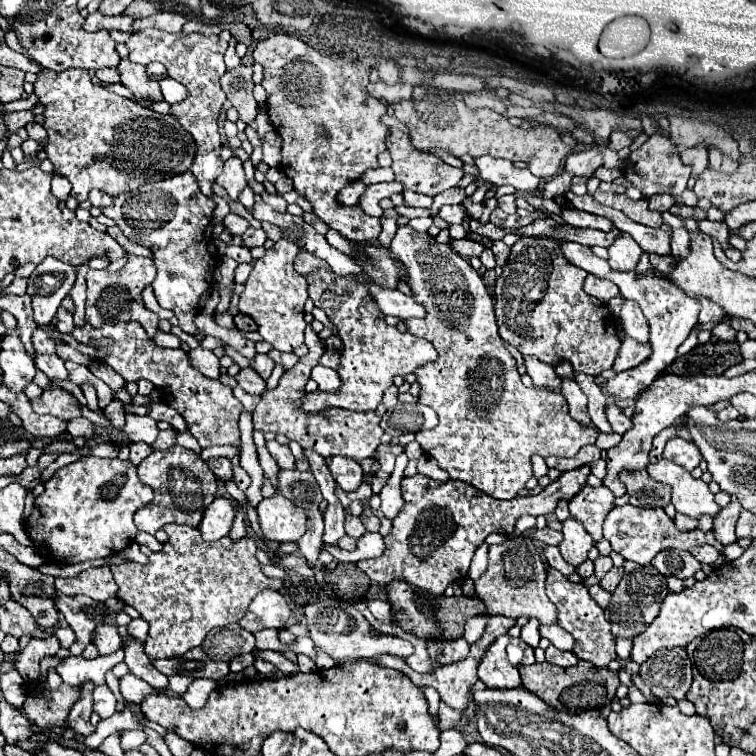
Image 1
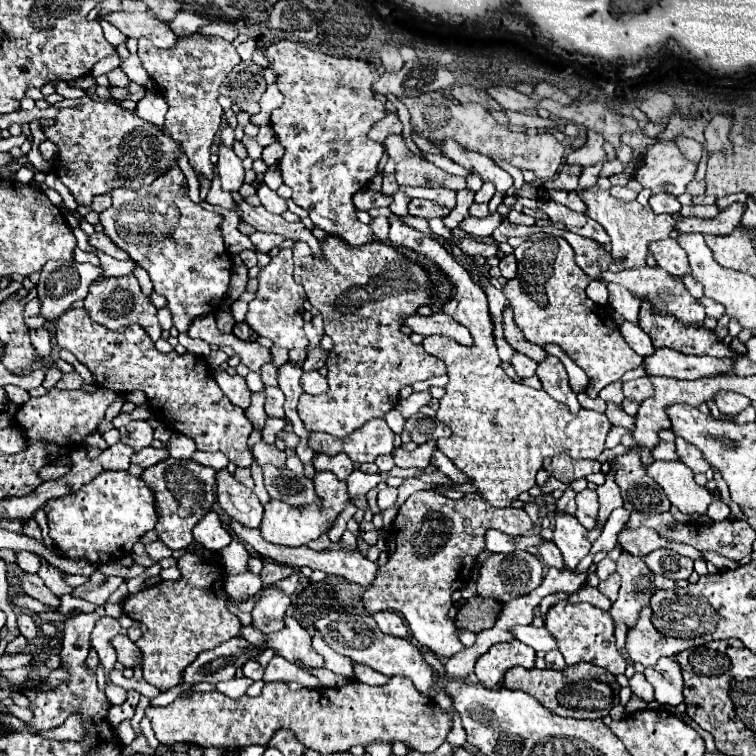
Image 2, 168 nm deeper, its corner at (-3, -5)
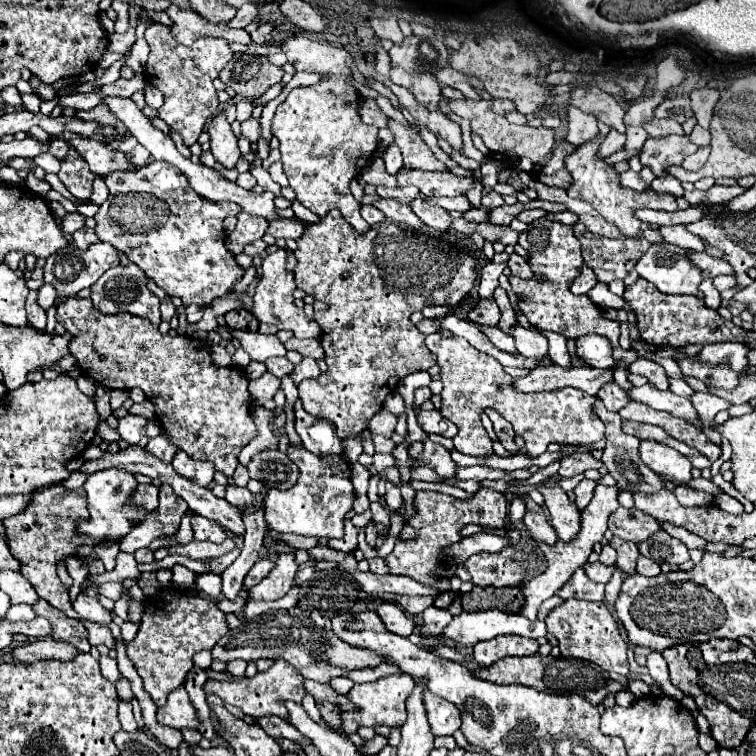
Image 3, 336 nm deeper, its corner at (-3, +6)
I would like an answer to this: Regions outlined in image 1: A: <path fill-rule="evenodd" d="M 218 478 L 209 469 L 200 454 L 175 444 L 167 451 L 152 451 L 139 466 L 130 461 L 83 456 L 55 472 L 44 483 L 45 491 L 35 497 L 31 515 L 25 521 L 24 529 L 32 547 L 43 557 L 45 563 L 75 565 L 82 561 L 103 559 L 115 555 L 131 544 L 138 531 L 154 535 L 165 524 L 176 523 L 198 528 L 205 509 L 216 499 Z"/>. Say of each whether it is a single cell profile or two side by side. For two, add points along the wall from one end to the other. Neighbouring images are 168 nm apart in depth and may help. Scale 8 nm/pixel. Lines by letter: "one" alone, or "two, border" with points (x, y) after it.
A: two, border (137, 466), (138, 478), (153, 491), (152, 498), (133, 514), (133, 522), (138, 530)

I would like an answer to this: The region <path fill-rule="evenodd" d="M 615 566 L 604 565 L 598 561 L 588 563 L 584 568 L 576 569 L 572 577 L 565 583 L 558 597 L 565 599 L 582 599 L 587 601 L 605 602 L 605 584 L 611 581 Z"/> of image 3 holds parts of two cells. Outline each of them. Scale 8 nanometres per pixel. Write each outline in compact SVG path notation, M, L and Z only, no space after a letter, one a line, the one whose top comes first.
M600 561L592 564L587 562L587 565L584 565L583 569L590 580L601 584L608 584L615 572L615 566L604 565Z
M580 568L576 569L570 580L560 588L557 594L562 600L575 598L605 602L605 584L590 580L584 569Z

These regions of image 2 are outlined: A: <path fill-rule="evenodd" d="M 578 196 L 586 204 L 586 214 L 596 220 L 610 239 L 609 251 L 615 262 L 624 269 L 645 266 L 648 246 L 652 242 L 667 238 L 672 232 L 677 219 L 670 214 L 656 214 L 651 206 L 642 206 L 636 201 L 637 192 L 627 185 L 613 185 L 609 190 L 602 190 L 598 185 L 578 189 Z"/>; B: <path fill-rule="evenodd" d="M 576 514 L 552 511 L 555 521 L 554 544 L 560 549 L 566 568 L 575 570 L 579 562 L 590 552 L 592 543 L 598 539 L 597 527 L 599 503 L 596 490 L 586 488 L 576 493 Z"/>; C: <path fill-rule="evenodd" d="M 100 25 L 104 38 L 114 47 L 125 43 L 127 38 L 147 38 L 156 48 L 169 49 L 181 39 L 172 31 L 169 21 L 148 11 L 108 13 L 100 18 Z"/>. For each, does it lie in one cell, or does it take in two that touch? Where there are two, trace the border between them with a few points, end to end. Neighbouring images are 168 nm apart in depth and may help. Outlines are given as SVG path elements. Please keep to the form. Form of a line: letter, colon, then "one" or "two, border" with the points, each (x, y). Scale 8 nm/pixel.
A: two, border (609, 190), (618, 199), (635, 201)
B: two, border (575, 515), (586, 528), (595, 528)
C: two, border (103, 18), (115, 27), (127, 37)

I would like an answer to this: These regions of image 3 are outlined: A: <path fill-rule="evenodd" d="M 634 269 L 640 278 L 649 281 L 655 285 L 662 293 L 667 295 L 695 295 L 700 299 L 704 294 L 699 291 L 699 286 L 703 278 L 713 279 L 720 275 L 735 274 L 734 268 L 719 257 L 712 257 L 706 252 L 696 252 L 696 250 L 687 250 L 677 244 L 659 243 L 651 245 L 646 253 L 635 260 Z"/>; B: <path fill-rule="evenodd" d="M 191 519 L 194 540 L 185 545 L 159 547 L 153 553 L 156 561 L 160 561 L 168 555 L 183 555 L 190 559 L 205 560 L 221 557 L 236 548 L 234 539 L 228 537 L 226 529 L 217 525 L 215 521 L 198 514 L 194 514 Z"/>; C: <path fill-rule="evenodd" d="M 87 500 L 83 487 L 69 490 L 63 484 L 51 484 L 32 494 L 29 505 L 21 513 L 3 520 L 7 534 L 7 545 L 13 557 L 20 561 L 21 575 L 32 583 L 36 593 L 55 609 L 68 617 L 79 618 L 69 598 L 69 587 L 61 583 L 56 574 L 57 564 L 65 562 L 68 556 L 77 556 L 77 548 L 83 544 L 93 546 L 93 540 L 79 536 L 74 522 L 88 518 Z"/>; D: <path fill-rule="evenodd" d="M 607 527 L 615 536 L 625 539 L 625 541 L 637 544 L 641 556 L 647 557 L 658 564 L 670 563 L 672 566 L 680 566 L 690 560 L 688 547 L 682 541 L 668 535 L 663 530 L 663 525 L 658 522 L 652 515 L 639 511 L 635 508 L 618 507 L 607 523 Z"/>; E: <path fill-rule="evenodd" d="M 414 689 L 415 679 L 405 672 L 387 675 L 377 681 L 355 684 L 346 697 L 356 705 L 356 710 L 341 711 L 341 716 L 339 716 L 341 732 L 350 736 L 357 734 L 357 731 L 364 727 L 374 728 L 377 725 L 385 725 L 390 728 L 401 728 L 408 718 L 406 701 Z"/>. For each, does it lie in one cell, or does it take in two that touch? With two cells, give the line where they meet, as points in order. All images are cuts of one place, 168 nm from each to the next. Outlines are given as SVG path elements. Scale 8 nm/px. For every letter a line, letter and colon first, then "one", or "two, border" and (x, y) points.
A: two, border (687, 250), (684, 256), (699, 269), (702, 278)
B: two, border (228, 537), (220, 542), (194, 540)
C: one
D: two, border (663, 530), (654, 532), (637, 544)
E: one

